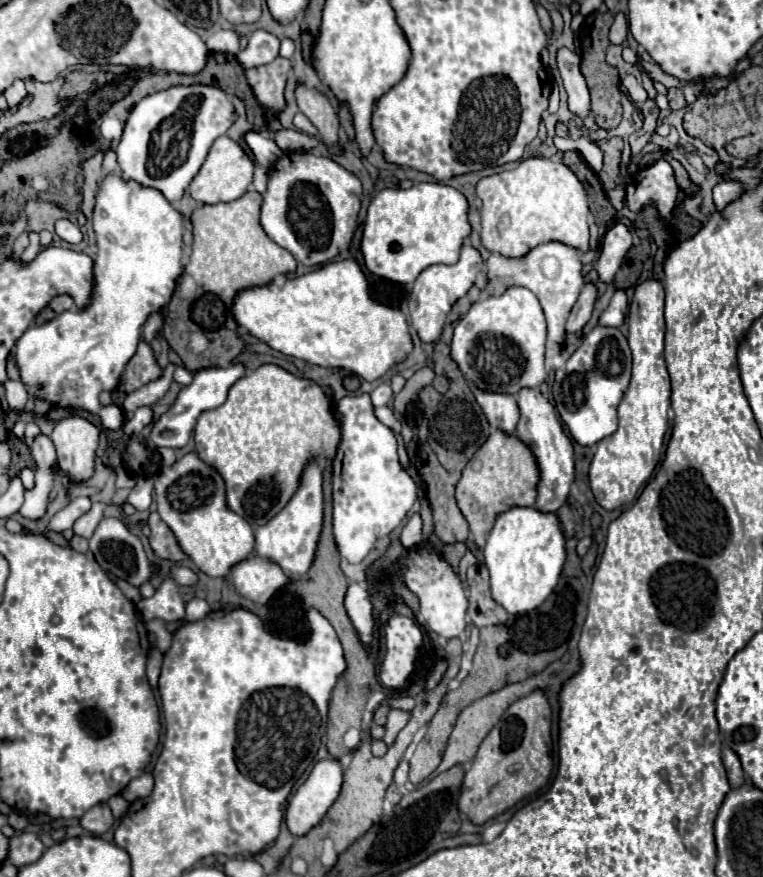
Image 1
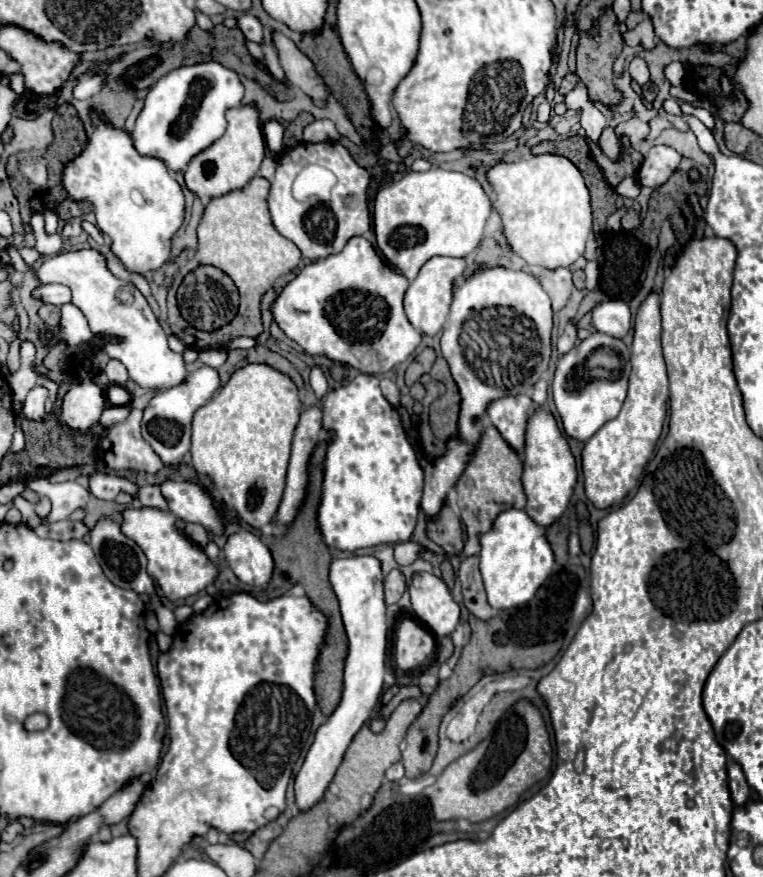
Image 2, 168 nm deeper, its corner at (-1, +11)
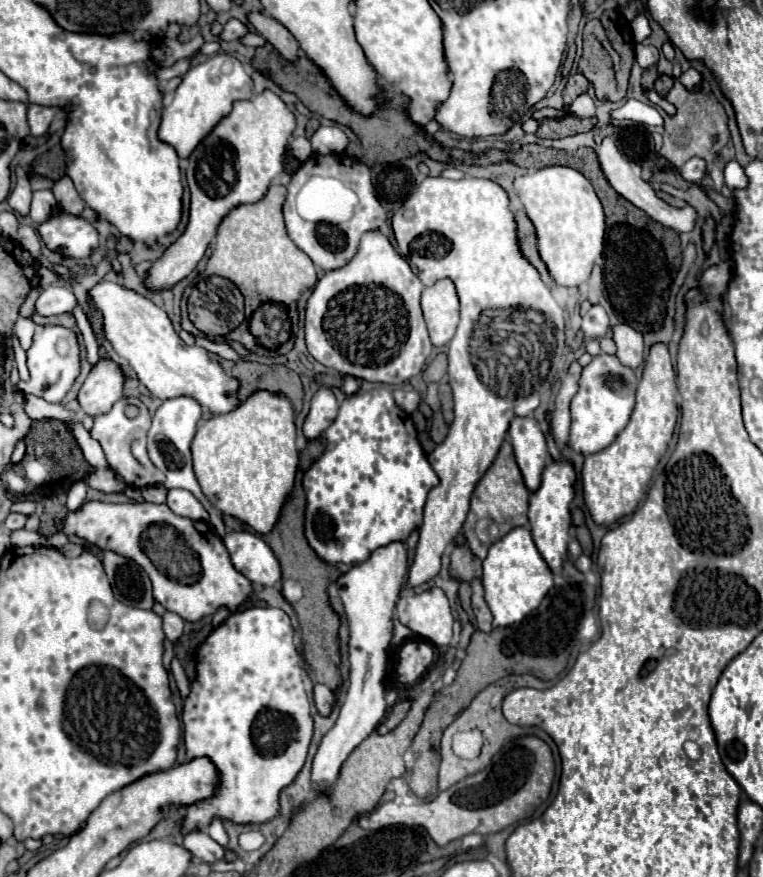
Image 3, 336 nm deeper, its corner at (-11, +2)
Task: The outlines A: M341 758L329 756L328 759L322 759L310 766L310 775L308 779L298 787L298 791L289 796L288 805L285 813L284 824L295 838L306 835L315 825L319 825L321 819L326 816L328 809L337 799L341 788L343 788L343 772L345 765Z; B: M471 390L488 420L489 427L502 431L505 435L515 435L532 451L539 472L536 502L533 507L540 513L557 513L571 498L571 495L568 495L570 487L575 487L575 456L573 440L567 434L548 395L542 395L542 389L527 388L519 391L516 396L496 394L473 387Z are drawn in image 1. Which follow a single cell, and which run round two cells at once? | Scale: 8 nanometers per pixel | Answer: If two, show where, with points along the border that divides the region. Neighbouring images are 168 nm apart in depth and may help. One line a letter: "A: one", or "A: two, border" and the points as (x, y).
A: one
B: two, border (515, 396), (519, 411), (515, 434)

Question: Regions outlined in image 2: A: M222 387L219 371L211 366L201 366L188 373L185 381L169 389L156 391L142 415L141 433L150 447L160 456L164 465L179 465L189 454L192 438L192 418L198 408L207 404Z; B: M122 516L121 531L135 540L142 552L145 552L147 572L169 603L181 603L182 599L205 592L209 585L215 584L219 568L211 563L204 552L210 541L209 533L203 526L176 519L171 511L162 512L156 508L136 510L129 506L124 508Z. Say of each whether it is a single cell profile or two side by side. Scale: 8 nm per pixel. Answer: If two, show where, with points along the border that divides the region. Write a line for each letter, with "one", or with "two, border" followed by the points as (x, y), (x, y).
A: one
B: two, border (176, 519), (176, 529), (203, 549)

